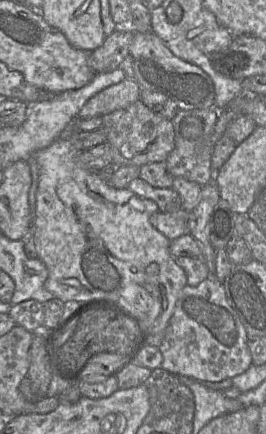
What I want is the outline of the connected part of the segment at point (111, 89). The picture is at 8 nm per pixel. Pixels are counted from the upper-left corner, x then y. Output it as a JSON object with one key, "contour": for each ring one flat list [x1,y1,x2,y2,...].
{"contour":[[127,79,111,85,92,96,80,110,77,118,104,116,126,108,140,100,141,89,135,79]]}

